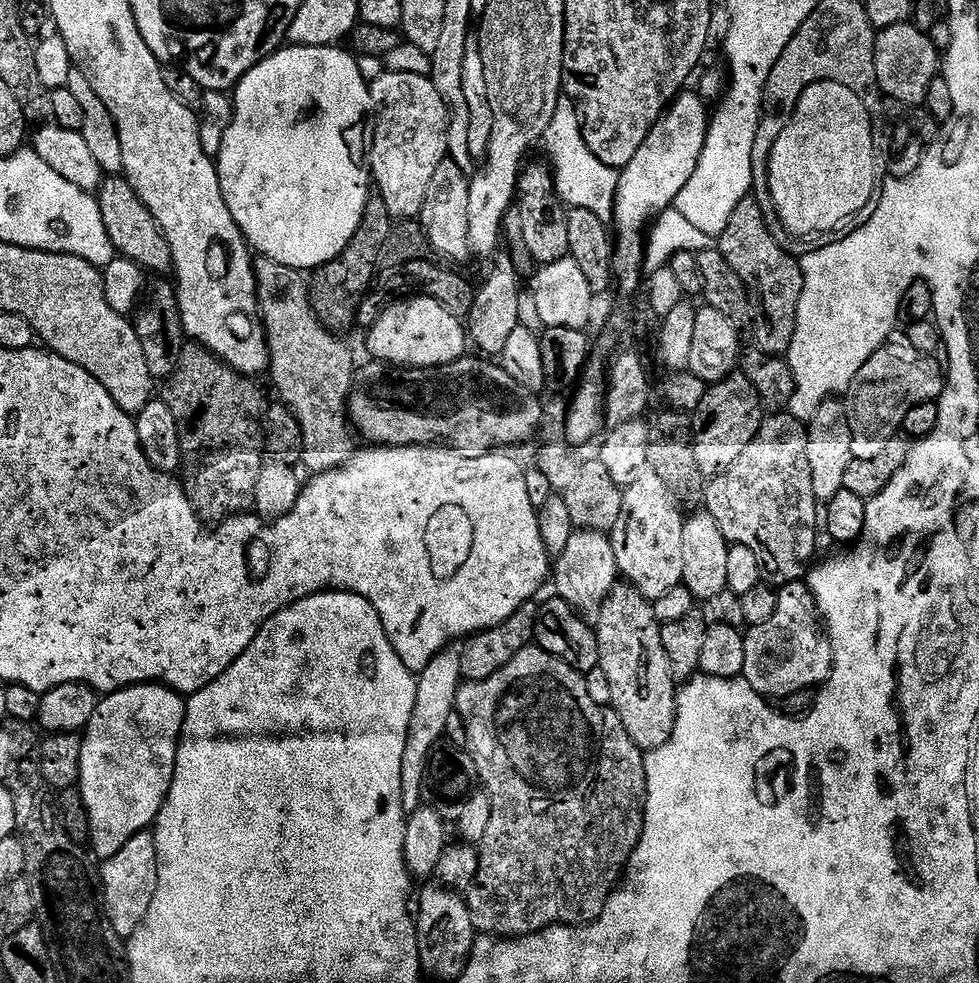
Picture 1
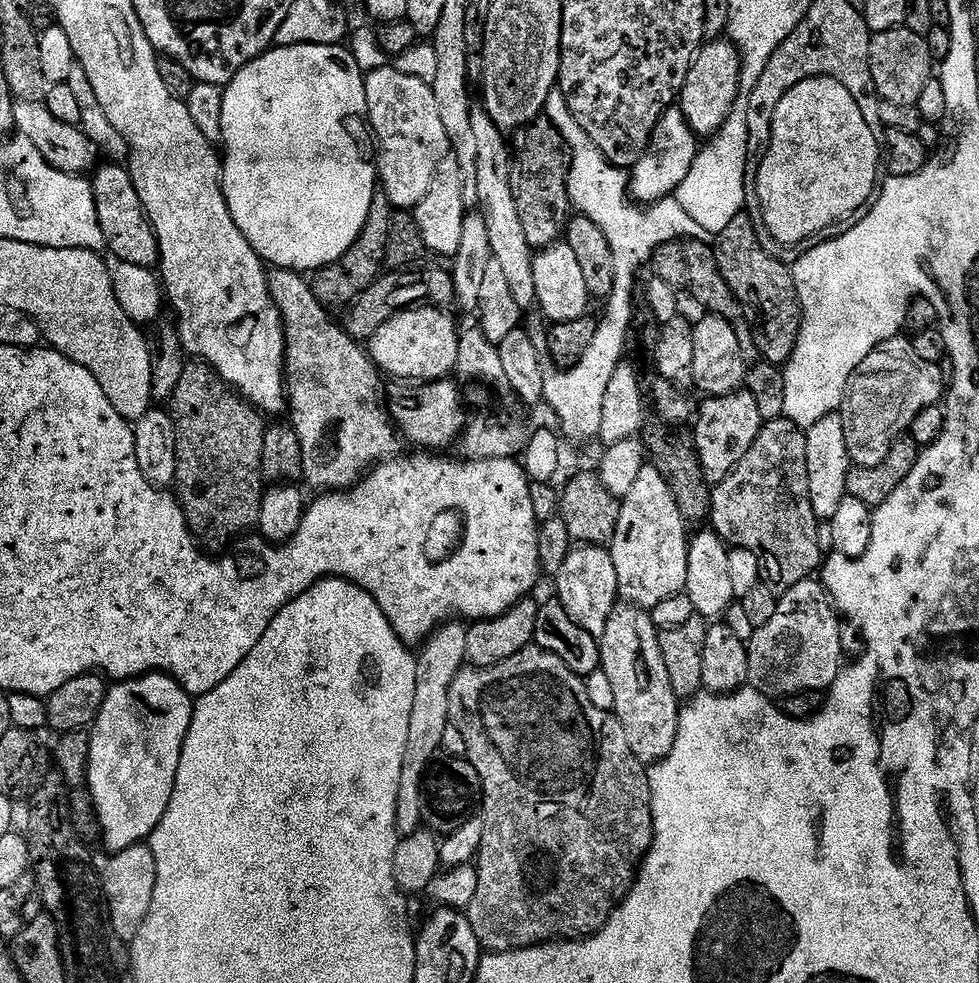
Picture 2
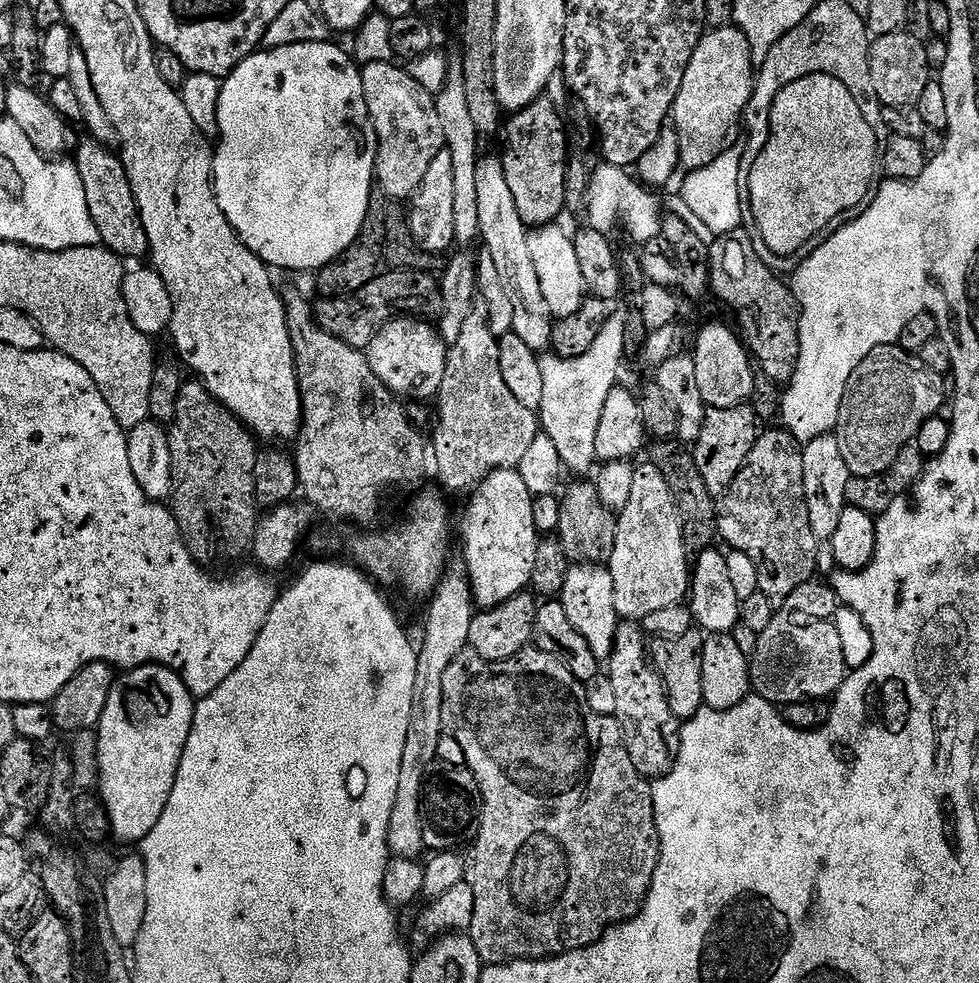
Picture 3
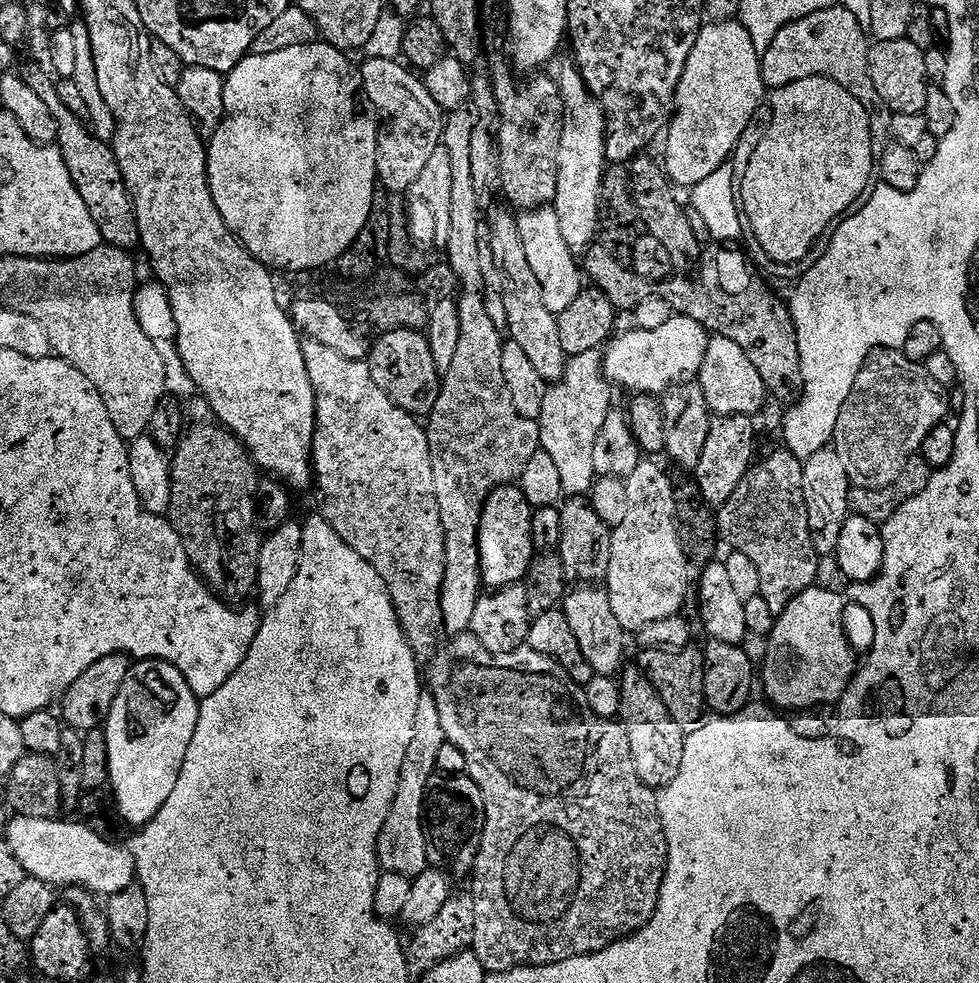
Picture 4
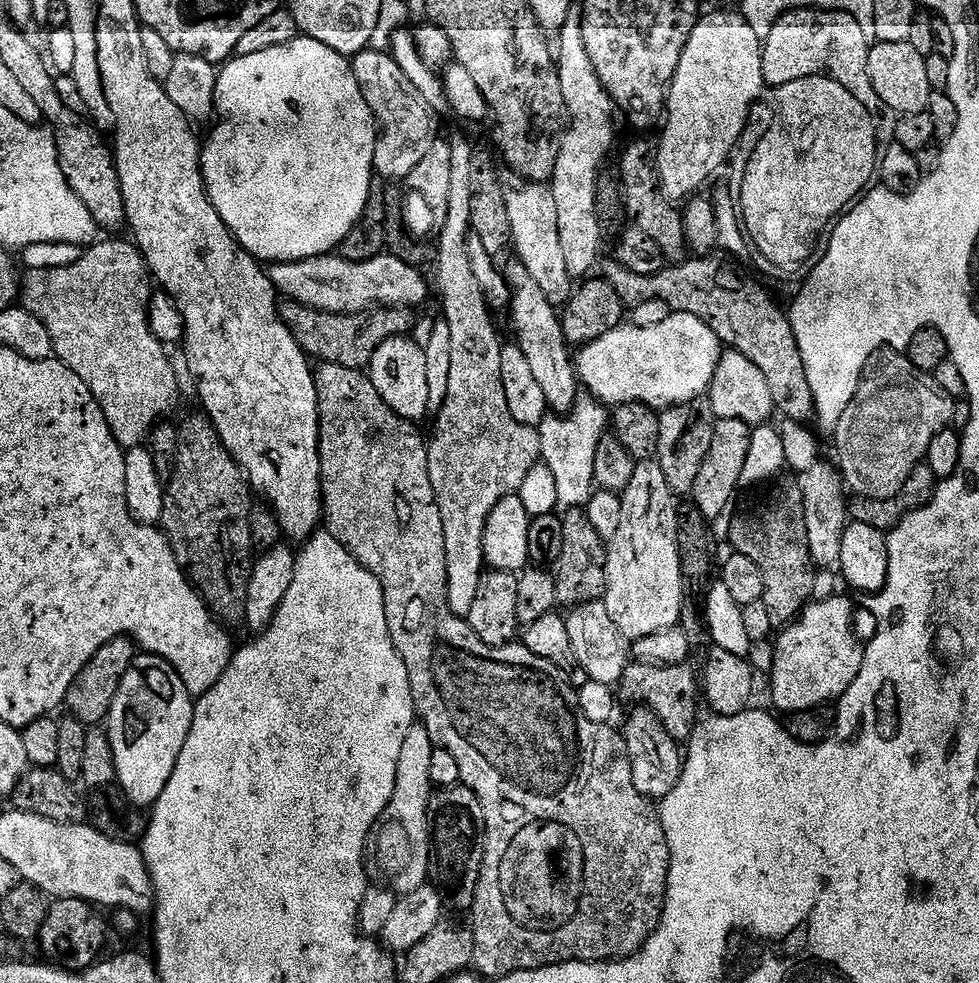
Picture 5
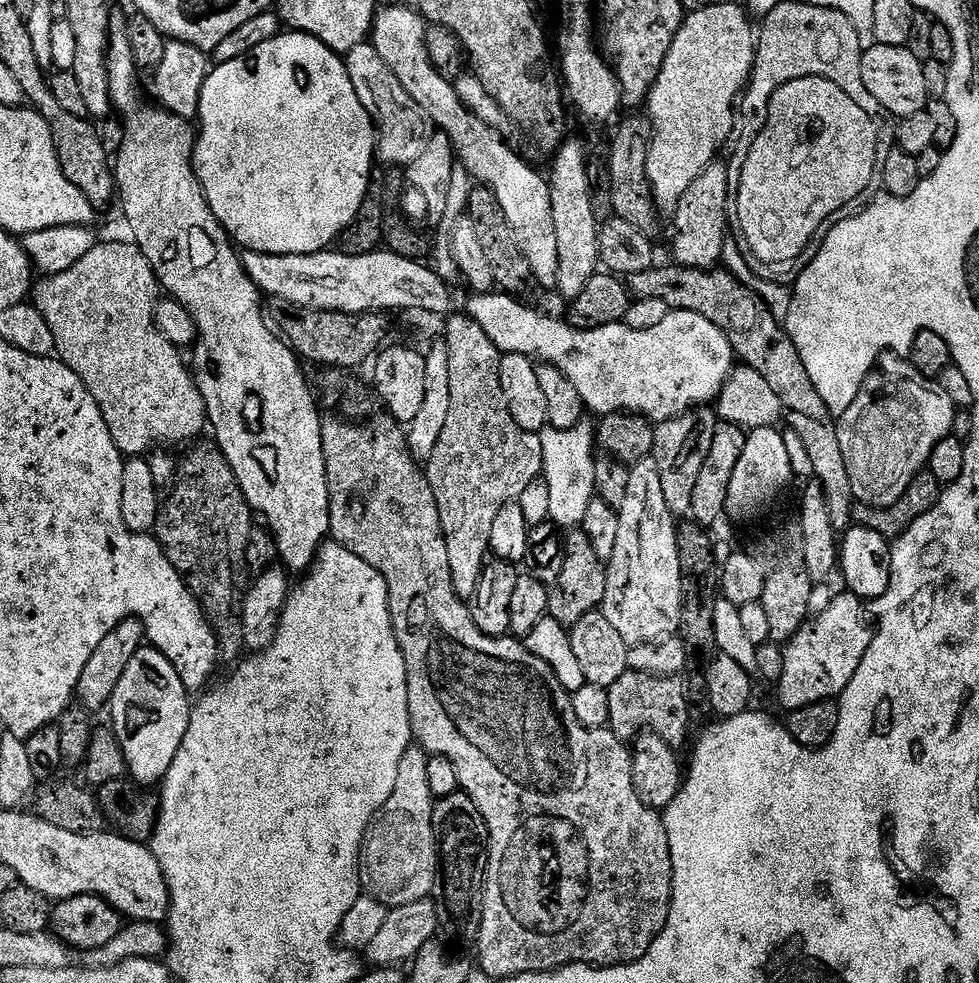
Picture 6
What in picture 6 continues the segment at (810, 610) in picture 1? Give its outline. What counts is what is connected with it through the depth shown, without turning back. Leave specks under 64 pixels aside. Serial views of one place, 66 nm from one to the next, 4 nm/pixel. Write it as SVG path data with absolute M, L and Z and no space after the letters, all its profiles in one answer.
M844 590L836 594L830 608L808 623L783 645L784 661L780 688L780 704L784 710L793 712L814 702L839 698L850 686L850 678L858 674L866 650L870 650L874 628L864 617L865 605L859 596Z

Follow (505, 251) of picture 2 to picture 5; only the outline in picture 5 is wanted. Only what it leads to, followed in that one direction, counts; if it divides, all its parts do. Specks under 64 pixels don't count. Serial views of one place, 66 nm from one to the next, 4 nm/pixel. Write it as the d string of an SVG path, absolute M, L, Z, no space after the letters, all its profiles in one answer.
M512 258L508 268L503 269L503 273L512 288L510 313L512 312L512 318L516 322L516 332L520 335L518 343L526 354L526 359L530 361L530 370L534 373L534 379L541 384L542 394L546 394L549 409L558 414L570 412L578 399L576 393L578 373L573 353L564 338L564 326L558 315L557 305L551 304L546 294L542 294L538 282L534 282L530 270L520 263L519 259Z

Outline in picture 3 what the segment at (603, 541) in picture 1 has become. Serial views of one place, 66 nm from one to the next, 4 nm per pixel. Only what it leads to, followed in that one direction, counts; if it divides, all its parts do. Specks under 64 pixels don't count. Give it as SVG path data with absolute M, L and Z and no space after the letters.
M573 563L566 574L566 582L559 594L560 605L566 610L574 630L586 638L594 658L607 662L614 650L614 638L622 623L614 606L614 578L612 571L602 564Z

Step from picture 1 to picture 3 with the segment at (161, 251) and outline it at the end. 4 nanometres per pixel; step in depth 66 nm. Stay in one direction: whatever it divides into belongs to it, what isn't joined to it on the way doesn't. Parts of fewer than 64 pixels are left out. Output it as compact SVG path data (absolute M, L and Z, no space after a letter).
M84 138L78 144L75 145L77 148L74 163L86 190L86 206L90 206L90 218L94 218L94 226L98 226L100 244L111 250L115 256L127 258L129 261L136 260L139 256L147 257L146 230L142 226L138 202L134 198L134 190L130 186L123 159L113 149L104 147L97 140Z

